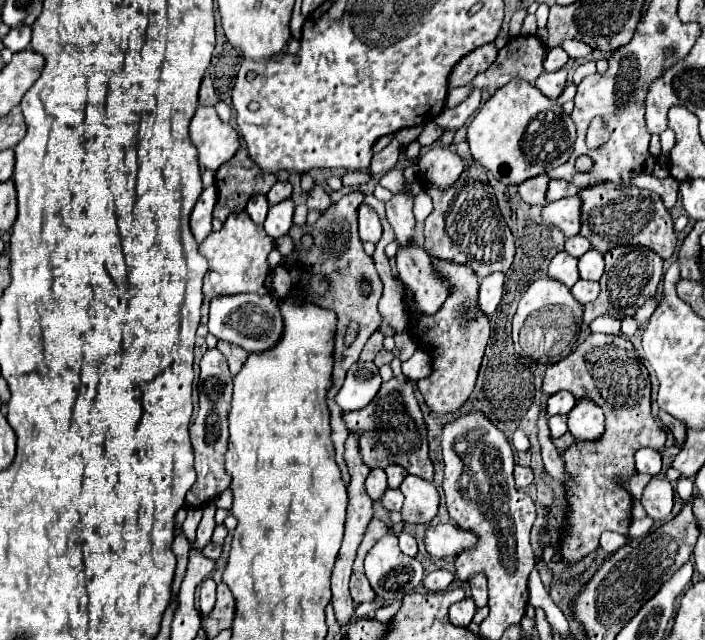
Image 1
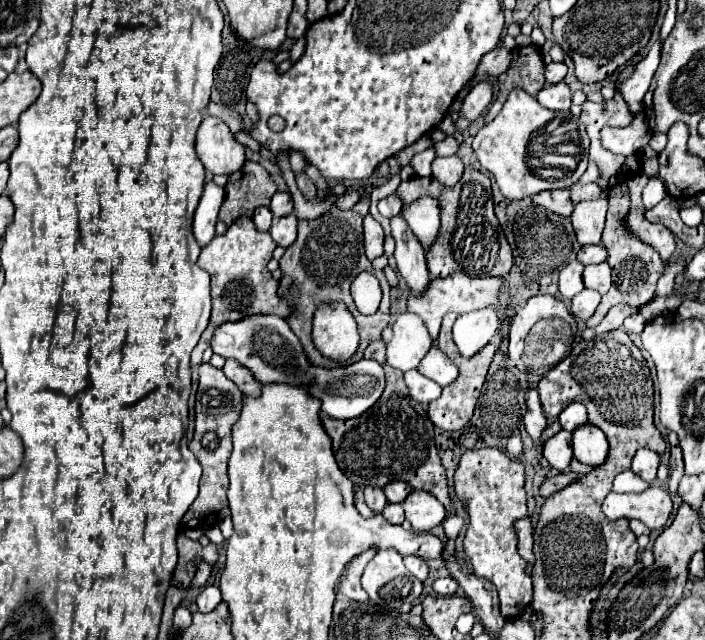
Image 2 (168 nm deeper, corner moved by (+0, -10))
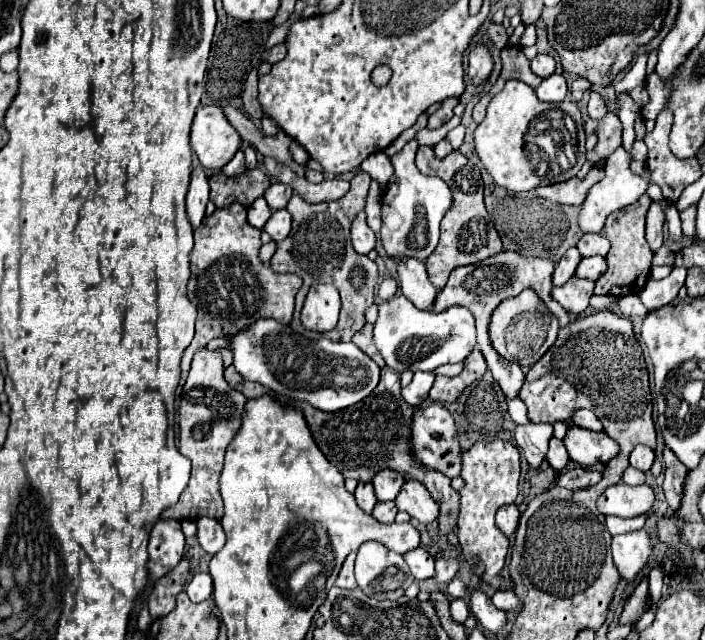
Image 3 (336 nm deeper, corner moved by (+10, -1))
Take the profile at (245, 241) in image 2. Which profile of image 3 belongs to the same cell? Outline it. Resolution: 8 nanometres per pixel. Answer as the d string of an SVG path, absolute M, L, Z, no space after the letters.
M232 203L226 209L216 209L208 215L198 229L194 229L194 249L190 251L192 277L188 283L188 295L198 305L196 335L186 347L182 357L182 369L190 369L192 355L202 349L214 337L226 337L234 331L248 327L260 317L272 317L284 325L290 323L294 311L294 295L302 287L298 275L278 275L266 269L258 259L262 229L252 227L246 221L246 207Z

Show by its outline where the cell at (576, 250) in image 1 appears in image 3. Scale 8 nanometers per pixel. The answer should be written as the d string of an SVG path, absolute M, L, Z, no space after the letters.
M586 233L582 235L582 239L578 241L576 249L580 251L582 257L590 257L590 255L606 255L610 249L610 243L604 239L604 235L600 233Z

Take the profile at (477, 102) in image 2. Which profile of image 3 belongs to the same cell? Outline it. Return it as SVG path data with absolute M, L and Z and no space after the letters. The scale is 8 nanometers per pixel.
M474 47L470 51L468 75L470 75L472 85L476 85L476 87L482 85L488 79L492 67L494 67L494 63L492 63L492 57L490 57L490 53L488 53L486 47Z

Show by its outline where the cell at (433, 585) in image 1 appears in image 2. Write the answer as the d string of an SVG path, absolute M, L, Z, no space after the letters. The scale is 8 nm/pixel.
M438 578L434 584L432 584L432 588L436 590L436 594L440 594L440 596L452 596L454 592L456 592L456 588L458 588L458 582L454 580L454 578Z

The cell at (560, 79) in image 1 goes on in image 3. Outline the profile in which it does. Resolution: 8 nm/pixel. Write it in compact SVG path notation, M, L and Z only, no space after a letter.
M554 73L550 77L546 77L538 87L536 87L536 95L540 101L546 103L560 103L566 97L566 79L560 73Z

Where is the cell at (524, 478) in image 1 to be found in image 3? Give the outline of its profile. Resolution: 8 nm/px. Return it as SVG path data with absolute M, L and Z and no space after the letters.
M568 469L566 473L558 475L558 479L554 479L552 485L556 487L566 487L566 489L582 489L582 487L590 487L594 483L598 483L602 479L600 471L592 471L592 469Z

